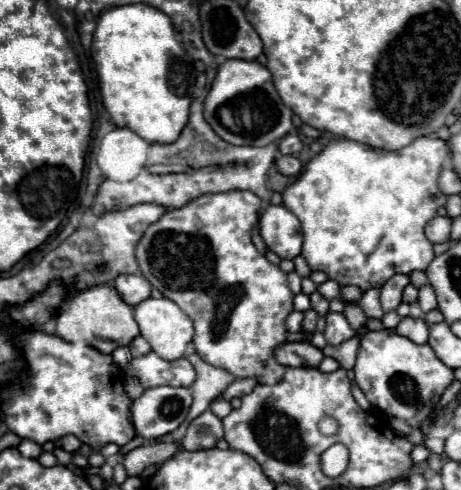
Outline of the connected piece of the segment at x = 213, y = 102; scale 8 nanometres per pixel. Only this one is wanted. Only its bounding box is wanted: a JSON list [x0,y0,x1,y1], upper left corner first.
[204,60,294,146]

